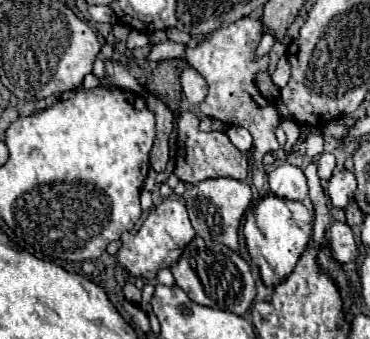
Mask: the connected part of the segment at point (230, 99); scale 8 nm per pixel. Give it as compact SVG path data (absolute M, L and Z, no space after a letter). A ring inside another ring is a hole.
M242 17L240 21L230 23L228 27L222 27L222 29L216 29L214 33L210 33L198 47L194 47L194 49L186 47L184 49L186 61L208 83L208 95L200 103L200 111L206 117L218 119L218 121L228 123L228 125L240 125L252 133L252 137L254 137L252 183L259 191L263 189L266 183L265 172L262 169L262 157L264 157L264 153L280 147L276 137L274 137L274 129L282 127L288 137L298 137L298 125L290 119L282 119L278 109L276 109L276 103L264 99L262 93L258 91L256 83L254 83L254 75L262 69L268 69L268 63L270 63L267 55L262 59L254 57L260 39L262 39L262 23L252 19L252 17Z

